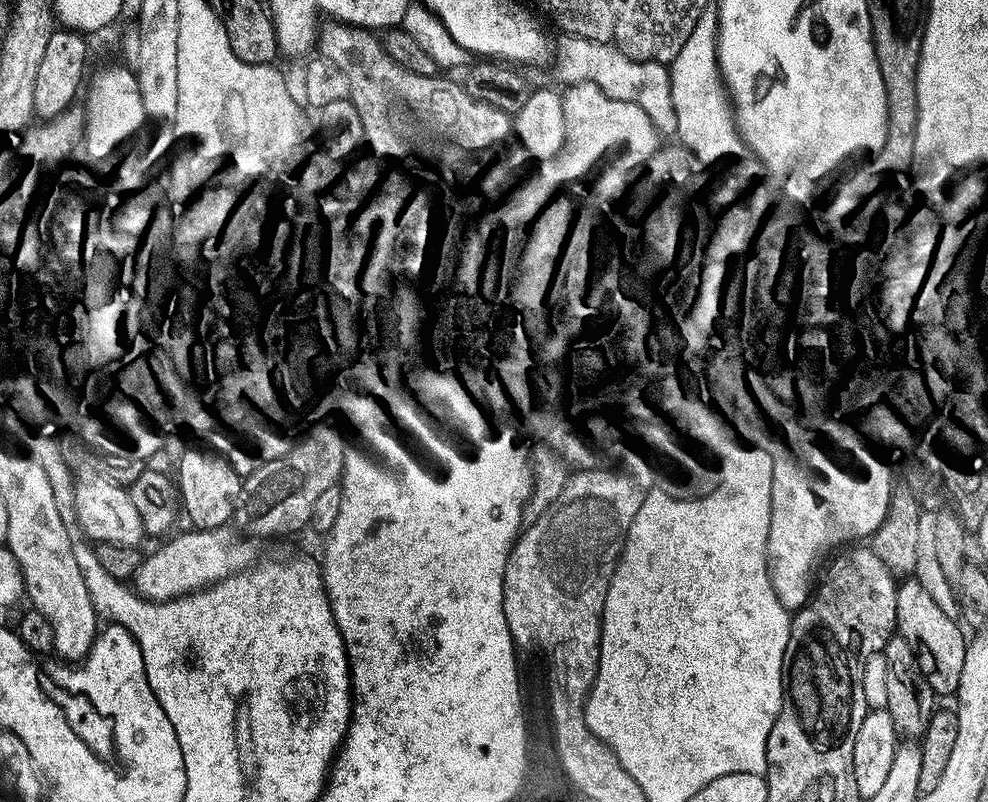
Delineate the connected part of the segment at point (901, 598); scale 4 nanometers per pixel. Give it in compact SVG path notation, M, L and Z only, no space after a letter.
M908 578L896 590L896 627L916 651L916 661L930 686L938 694L955 693L962 678L962 662L966 658L966 636L951 620L949 609L938 606L920 581Z

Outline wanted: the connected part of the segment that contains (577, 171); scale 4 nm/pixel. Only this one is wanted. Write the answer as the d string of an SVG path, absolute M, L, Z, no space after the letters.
M578 83L571 85L564 93L562 96L563 99L563 112L564 112L564 142L563 146L560 148L559 152L557 155L552 156L548 160L541 161L539 163L539 168L538 170L538 178L536 178L536 186L537 187L543 187L546 188L546 190L552 190L554 186L558 186L560 182L564 182L564 180L568 180L568 178L574 178L574 176L578 176L581 174L588 174L591 169L591 163L596 160L596 156L600 156L600 154L604 154L606 150L618 150L618 154L620 154L620 148L616 148L616 144L612 144L612 140L624 140L624 144L628 144L628 152L632 152L632 160L640 160L640 163L642 165L646 166L648 161L651 160L652 156L654 153L658 151L659 148L662 146L662 141L660 141L660 136L661 133L659 132L658 126L655 122L655 120L652 118L651 115L649 115L648 112L642 110L640 106L638 106L637 103L632 103L632 102L622 102L621 99L614 99L610 98L609 95L606 95L602 89L597 86L596 83Z

